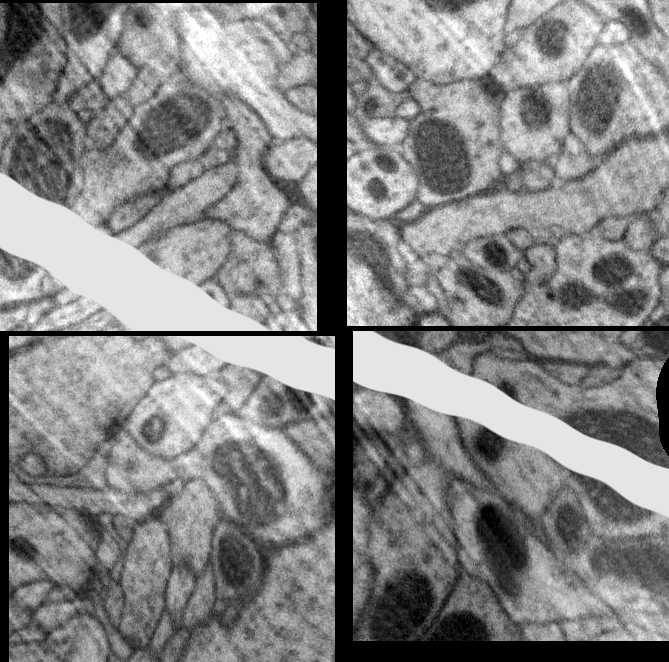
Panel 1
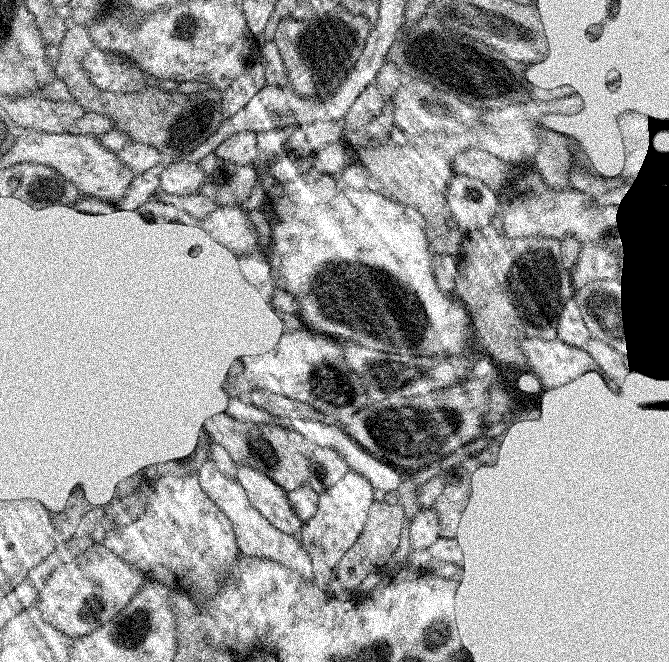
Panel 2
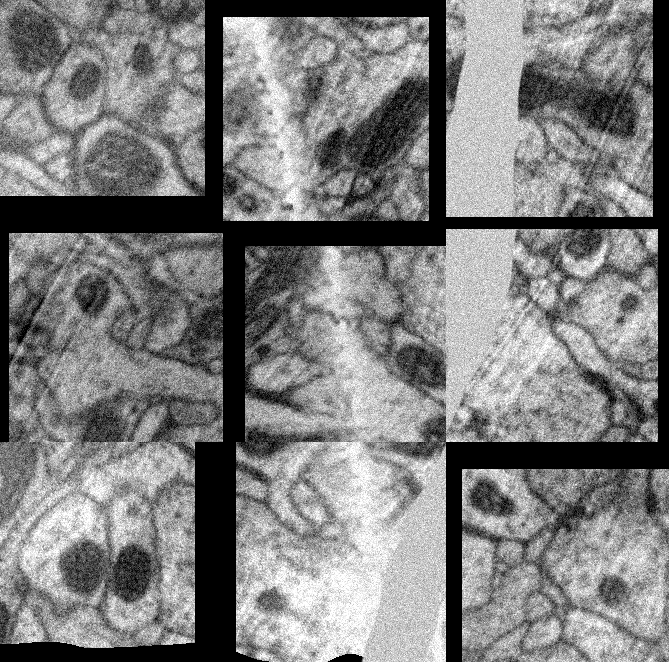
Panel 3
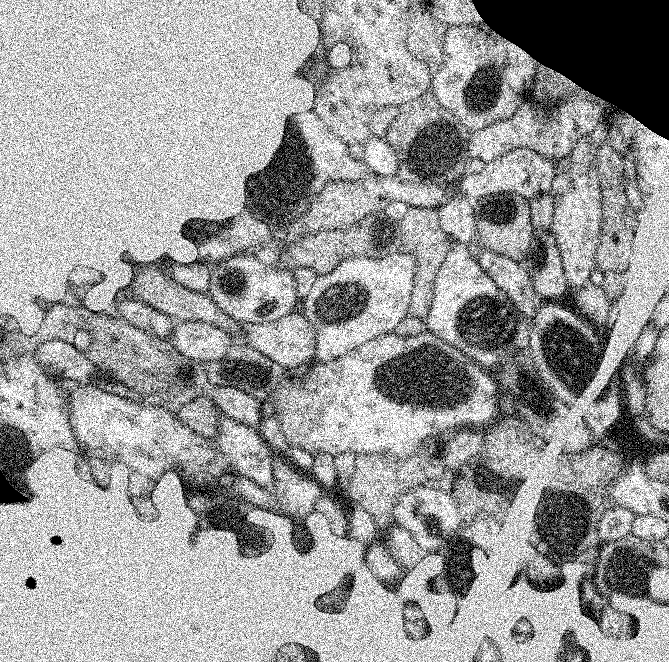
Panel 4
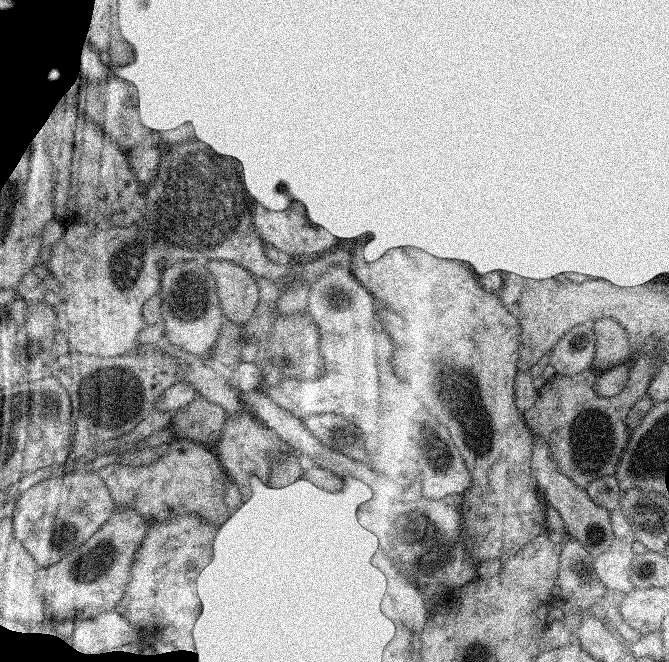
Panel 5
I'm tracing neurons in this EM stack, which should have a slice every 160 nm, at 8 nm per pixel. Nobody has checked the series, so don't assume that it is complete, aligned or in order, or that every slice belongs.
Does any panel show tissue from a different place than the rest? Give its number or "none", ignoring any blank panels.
none

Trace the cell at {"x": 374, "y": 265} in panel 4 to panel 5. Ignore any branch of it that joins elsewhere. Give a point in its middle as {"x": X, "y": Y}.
{"x": 360, "y": 391}

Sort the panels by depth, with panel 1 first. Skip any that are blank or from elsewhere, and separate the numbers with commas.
1, 3, 5, 2, 4

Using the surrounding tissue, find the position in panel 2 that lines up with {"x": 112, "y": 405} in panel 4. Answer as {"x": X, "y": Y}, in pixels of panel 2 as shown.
{"x": 180, "y": 71}

